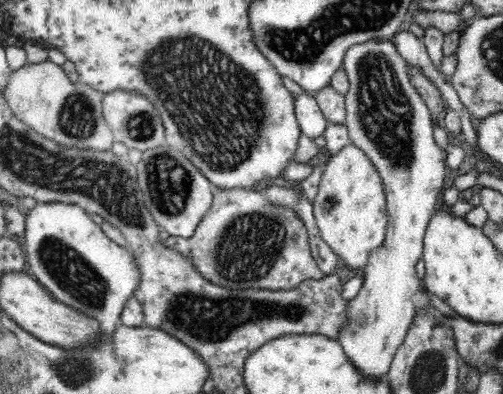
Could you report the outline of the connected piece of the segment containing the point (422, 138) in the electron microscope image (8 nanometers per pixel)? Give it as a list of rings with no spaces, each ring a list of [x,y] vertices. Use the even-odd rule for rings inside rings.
[[[369,40],[362,44],[357,44],[352,48],[347,50],[343,63],[343,70],[345,74],[348,75],[350,88],[349,91],[344,95],[346,103],[346,126],[348,129],[348,136],[350,137],[351,143],[355,144],[355,147],[363,151],[363,154],[371,160],[373,167],[377,170],[377,173],[381,176],[381,181],[383,182],[383,187],[385,190],[386,197],[386,210],[387,210],[387,227],[385,233],[385,239],[383,243],[373,250],[369,255],[369,259],[365,264],[365,267],[358,272],[361,275],[361,289],[359,293],[353,297],[353,299],[347,300],[347,307],[345,307],[345,316],[347,316],[347,323],[343,323],[337,331],[337,337],[347,354],[347,357],[355,364],[355,367],[360,369],[361,373],[364,373],[367,377],[381,377],[388,373],[391,363],[393,361],[394,355],[397,351],[397,347],[403,343],[405,339],[405,333],[407,333],[413,317],[415,317],[415,311],[417,307],[418,298],[422,294],[422,288],[419,286],[421,279],[417,276],[416,265],[422,258],[423,249],[423,237],[427,223],[431,219],[431,215],[435,213],[435,207],[437,207],[437,199],[439,199],[439,193],[443,189],[443,179],[445,179],[445,152],[437,145],[434,138],[434,123],[432,120],[432,115],[429,113],[429,108],[425,104],[424,99],[421,98],[419,92],[413,88],[411,85],[411,80],[409,80],[408,74],[408,63],[403,57],[397,52],[395,45],[391,41],[387,40]]]

